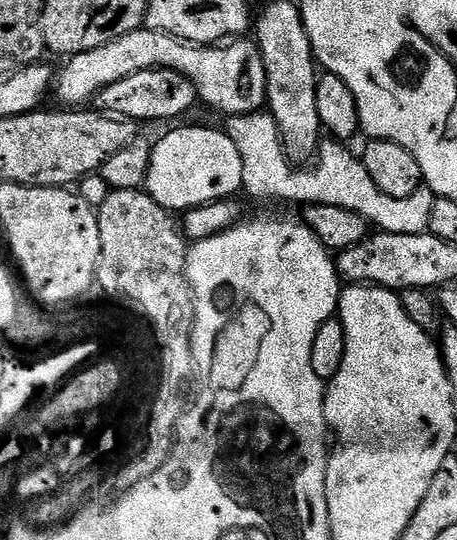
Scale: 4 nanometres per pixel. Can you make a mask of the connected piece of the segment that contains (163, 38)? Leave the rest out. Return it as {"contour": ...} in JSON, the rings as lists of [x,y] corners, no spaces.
{"contour":[[[144,26],[131,34],[123,34],[123,38],[115,38],[95,50],[87,50],[83,54],[75,54],[64,61],[65,64],[56,73],[55,92],[65,106],[85,106],[94,99],[111,82],[119,82],[131,74],[139,74],[148,68],[166,68],[183,74],[195,86],[197,99],[202,105],[210,104],[217,112],[225,112],[226,117],[245,116],[249,112],[260,112],[266,107],[265,91],[267,90],[267,74],[263,70],[263,58],[256,43],[249,38],[233,38],[228,42],[208,44],[193,44],[189,40],[180,40],[166,32],[156,32],[154,28]]]}

